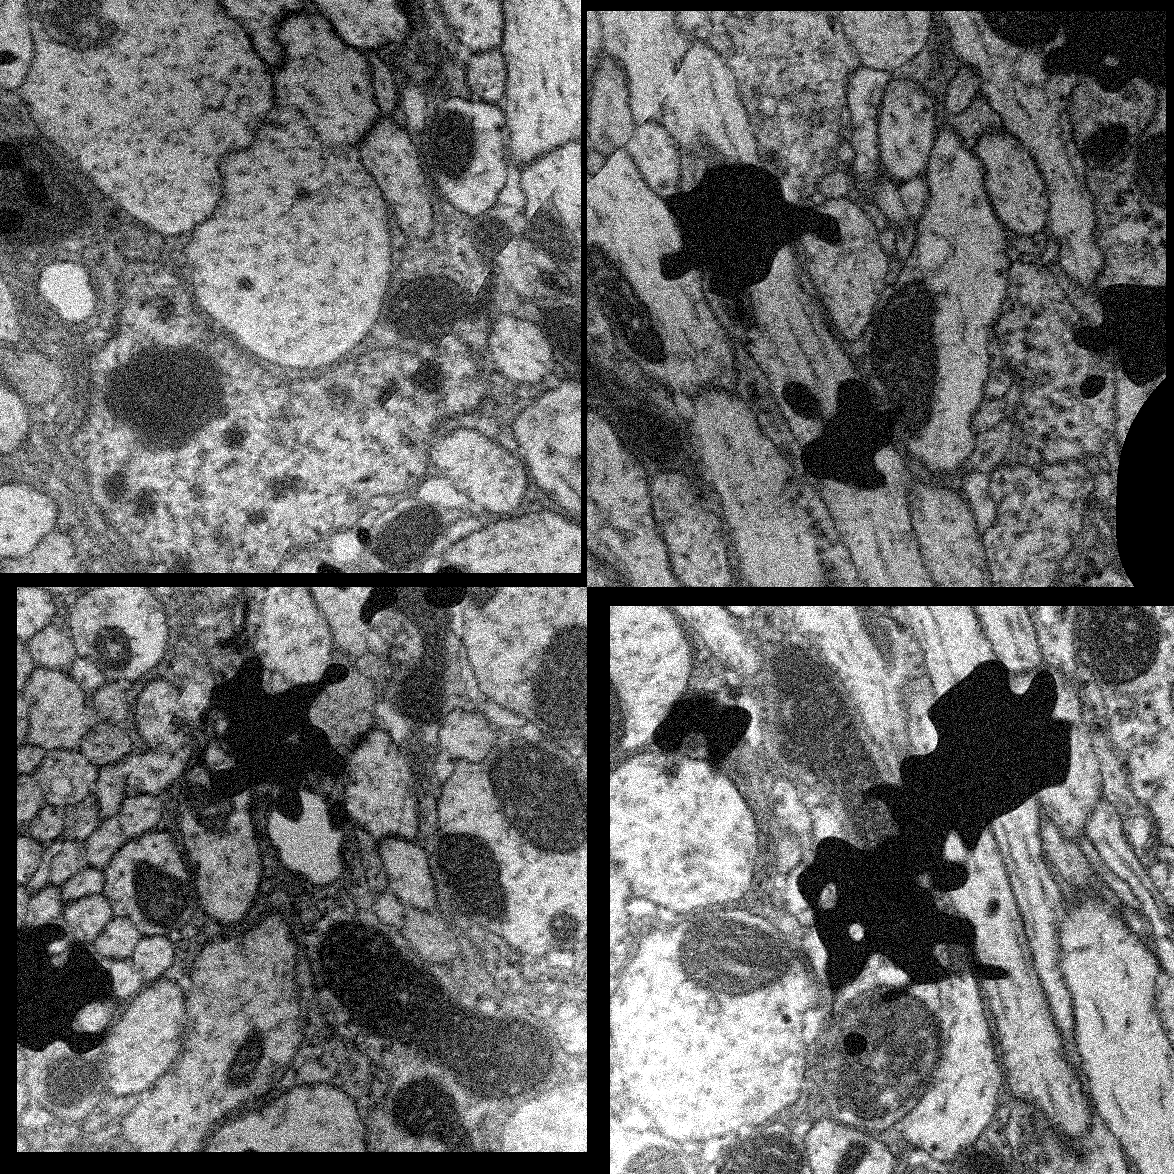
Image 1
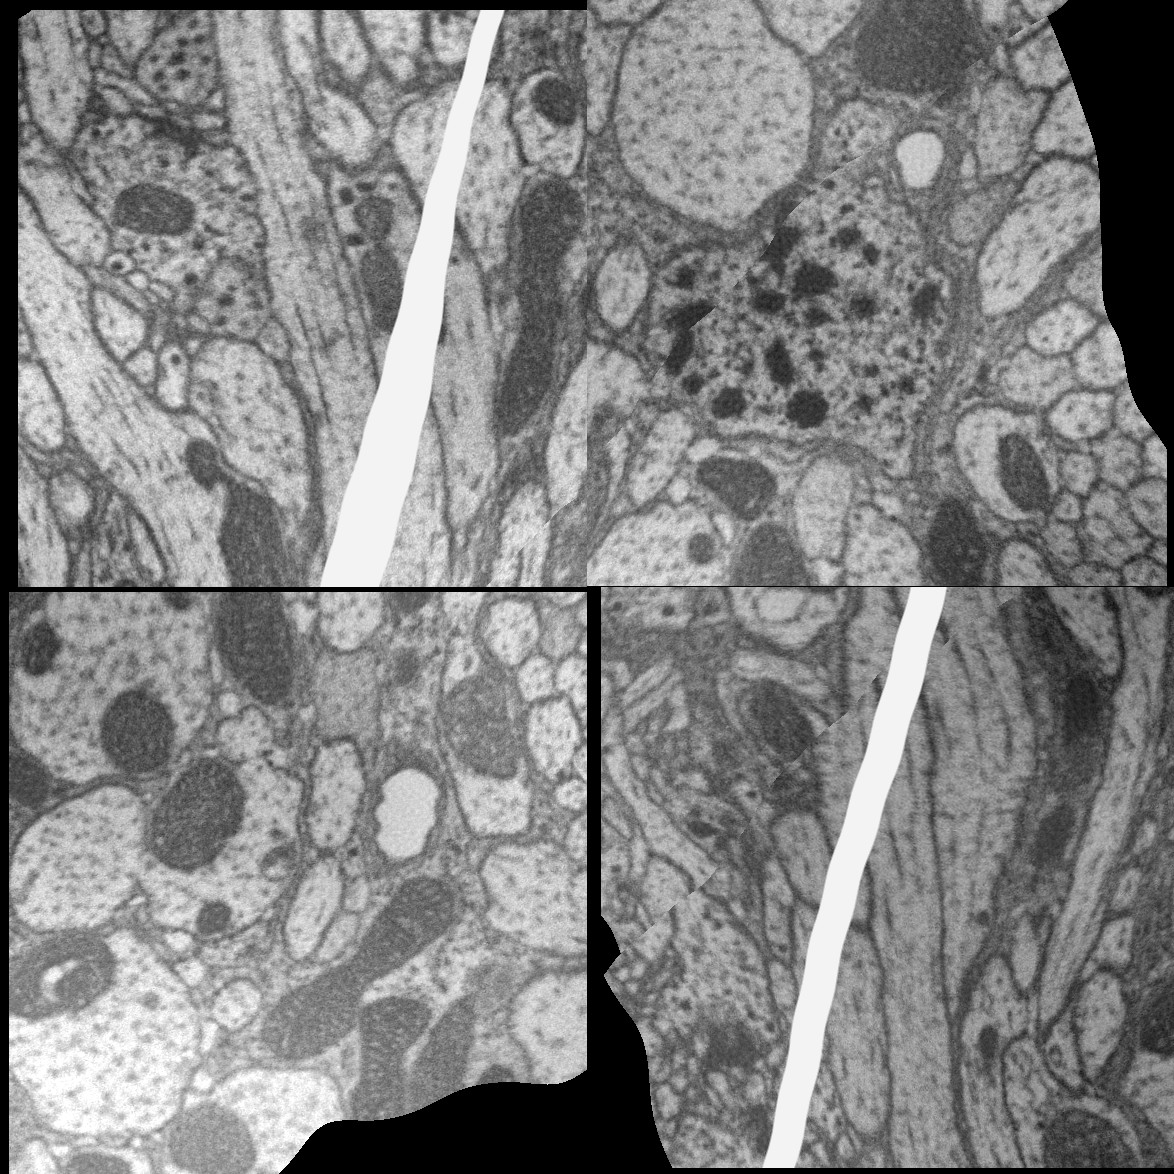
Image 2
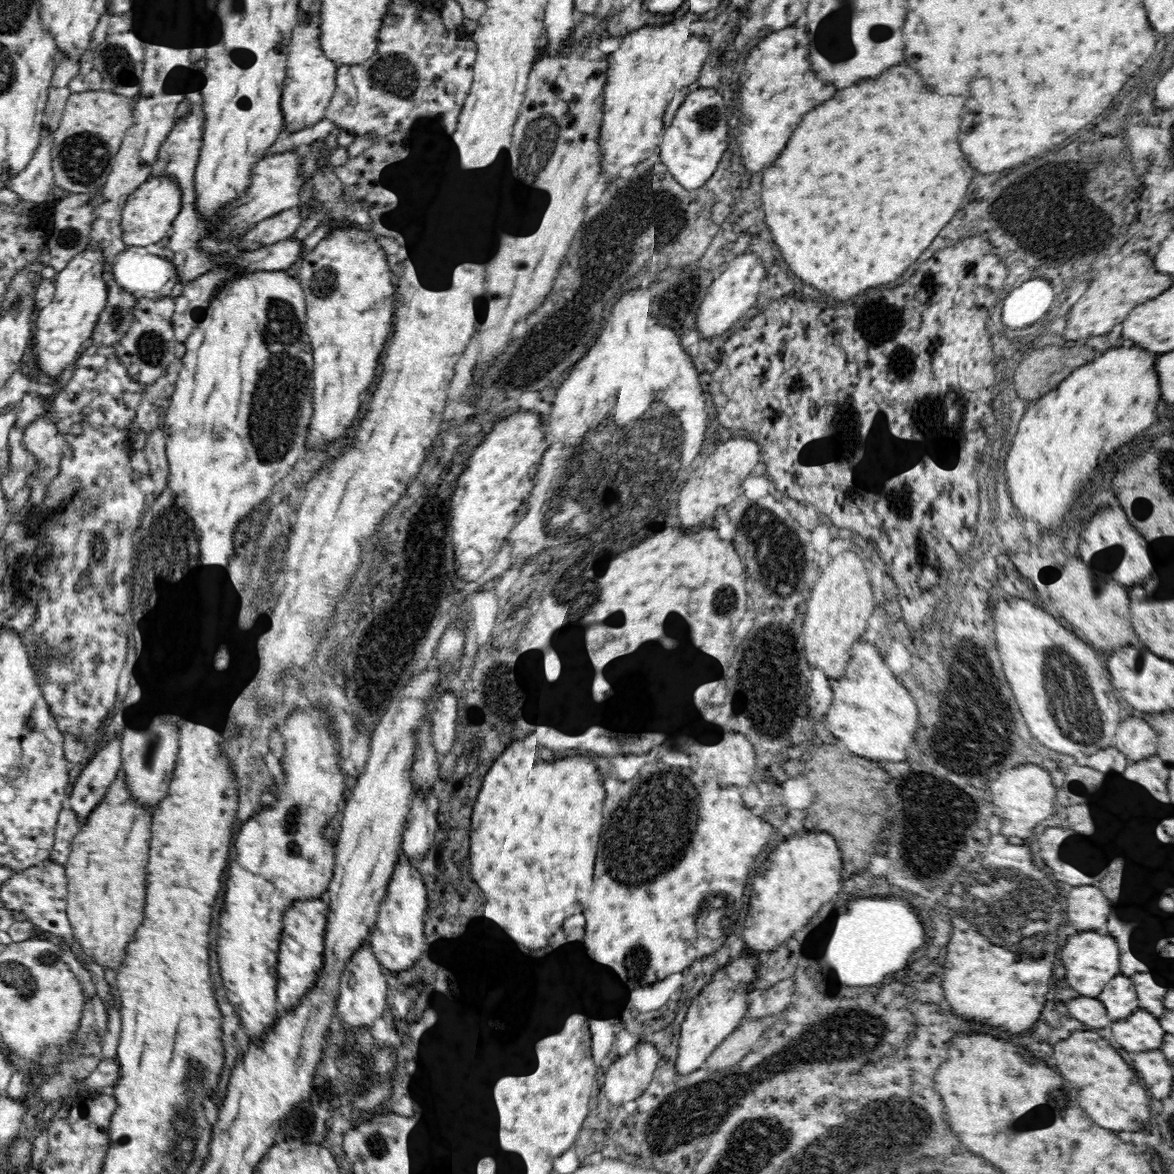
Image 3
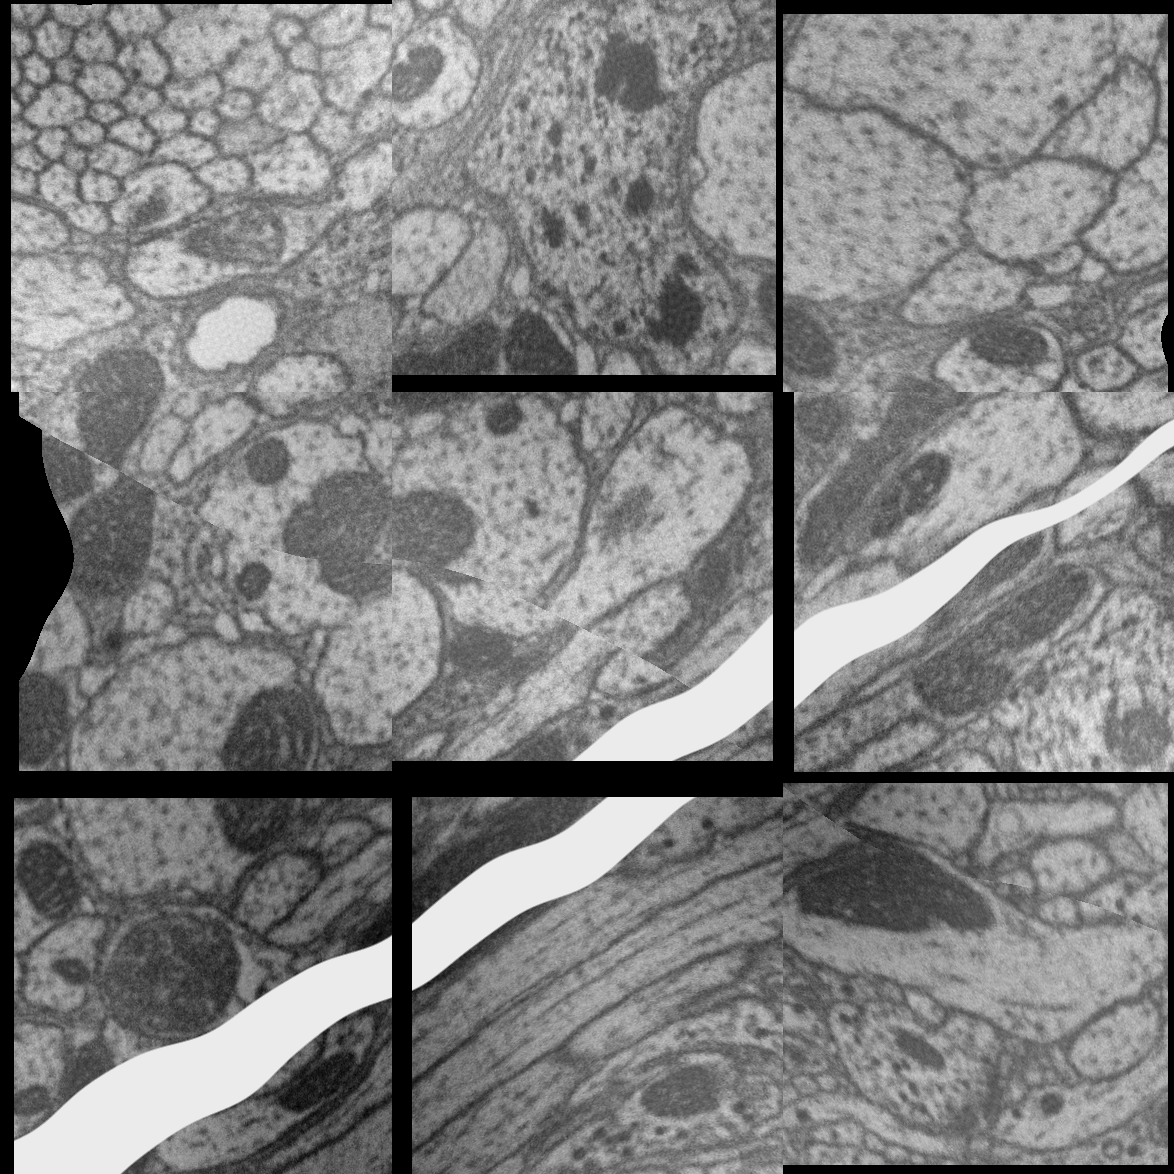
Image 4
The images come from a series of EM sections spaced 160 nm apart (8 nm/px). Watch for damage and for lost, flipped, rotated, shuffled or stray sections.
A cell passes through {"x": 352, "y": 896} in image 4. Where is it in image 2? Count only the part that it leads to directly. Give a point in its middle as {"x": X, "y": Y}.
{"x": 1060, "y": 1051}

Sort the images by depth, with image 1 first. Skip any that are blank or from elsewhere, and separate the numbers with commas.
1, 4, 2, 3

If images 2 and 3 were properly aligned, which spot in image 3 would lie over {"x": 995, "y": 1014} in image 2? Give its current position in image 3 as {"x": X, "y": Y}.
{"x": 289, "y": 880}

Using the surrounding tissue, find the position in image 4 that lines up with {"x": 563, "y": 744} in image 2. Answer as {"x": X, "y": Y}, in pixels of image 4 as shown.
{"x": 134, "y": 198}

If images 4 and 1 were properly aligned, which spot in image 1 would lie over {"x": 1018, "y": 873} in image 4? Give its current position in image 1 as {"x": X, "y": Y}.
{"x": 908, "y": 202}

